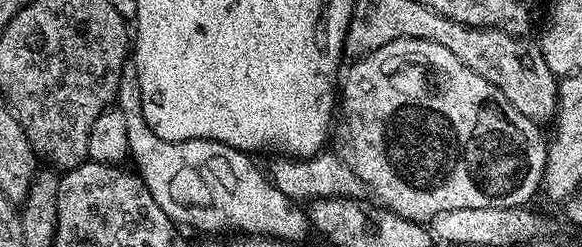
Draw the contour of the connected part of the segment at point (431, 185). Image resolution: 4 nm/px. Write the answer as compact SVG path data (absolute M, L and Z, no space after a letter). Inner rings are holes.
M401 37L392 43L384 43L384 47L376 47L368 55L357 58L350 70L345 70L344 80L340 85L340 120L336 125L336 137L338 133L338 146L336 152L347 167L362 181L367 190L375 193L377 200L385 208L393 210L401 217L407 217L410 221L429 223L436 215L444 211L456 211L458 207L512 207L517 209L525 206L526 201L534 192L539 192L542 183L542 172L546 170L546 146L547 138L542 138L539 126L532 119L520 115L504 95L488 79L480 79L476 71L468 71L448 47L440 47L440 43L432 43L428 39L412 39Z

